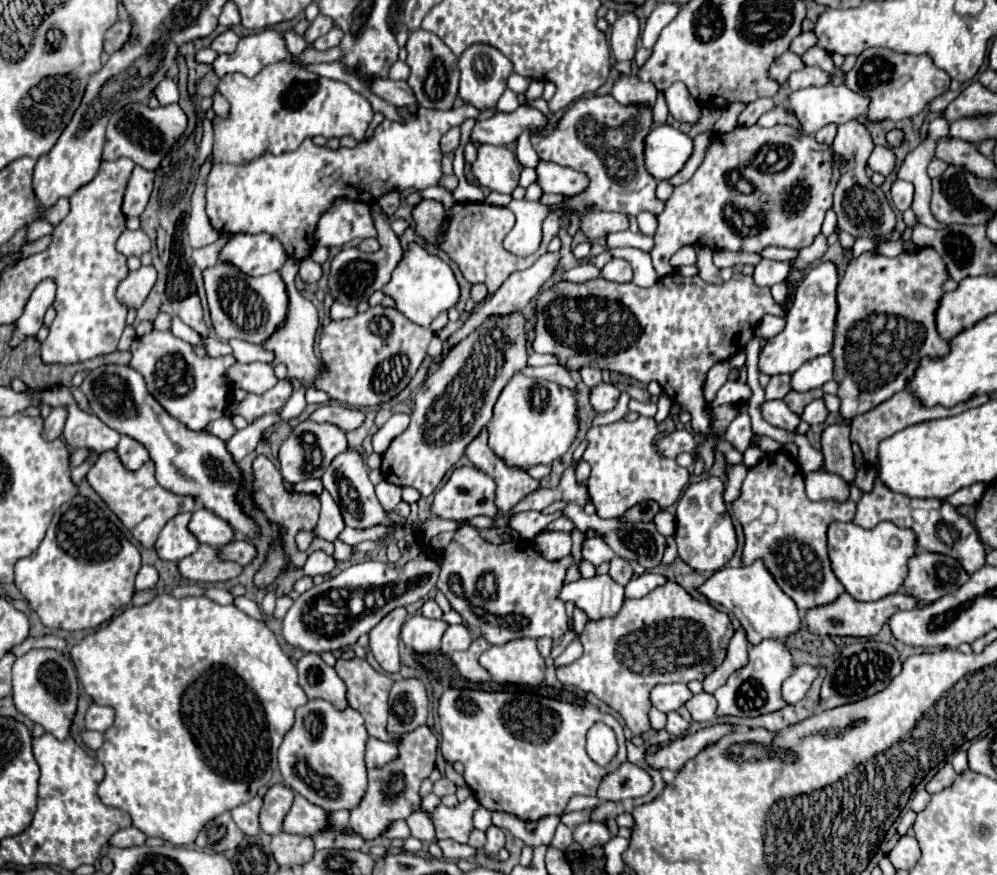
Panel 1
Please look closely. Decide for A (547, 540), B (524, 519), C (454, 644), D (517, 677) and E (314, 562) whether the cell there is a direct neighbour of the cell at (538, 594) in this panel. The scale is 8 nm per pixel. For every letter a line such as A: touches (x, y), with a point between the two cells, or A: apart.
A: touches (546, 558)
B: touches (525, 540)
C: touches (468, 629)
D: touches (515, 639)
E: apart

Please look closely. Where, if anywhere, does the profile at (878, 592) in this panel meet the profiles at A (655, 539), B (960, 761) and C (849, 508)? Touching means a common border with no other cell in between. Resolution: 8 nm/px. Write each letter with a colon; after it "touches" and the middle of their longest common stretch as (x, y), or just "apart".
A: apart
B: apart
C: touches (828, 554)

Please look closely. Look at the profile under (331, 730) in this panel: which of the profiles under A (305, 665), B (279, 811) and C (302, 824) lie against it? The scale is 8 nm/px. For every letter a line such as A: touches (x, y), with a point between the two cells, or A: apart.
A: touches (329, 702)
B: touches (287, 786)
C: touches (312, 803)

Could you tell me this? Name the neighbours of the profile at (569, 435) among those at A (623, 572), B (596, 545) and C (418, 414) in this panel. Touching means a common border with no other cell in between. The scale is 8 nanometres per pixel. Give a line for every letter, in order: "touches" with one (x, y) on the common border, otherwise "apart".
A: apart
B: apart
C: touches (498, 398)

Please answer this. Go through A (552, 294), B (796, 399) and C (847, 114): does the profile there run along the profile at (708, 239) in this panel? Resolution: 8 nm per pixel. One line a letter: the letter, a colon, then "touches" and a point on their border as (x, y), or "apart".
A: touches (665, 275)
B: apart
C: touches (807, 133)

